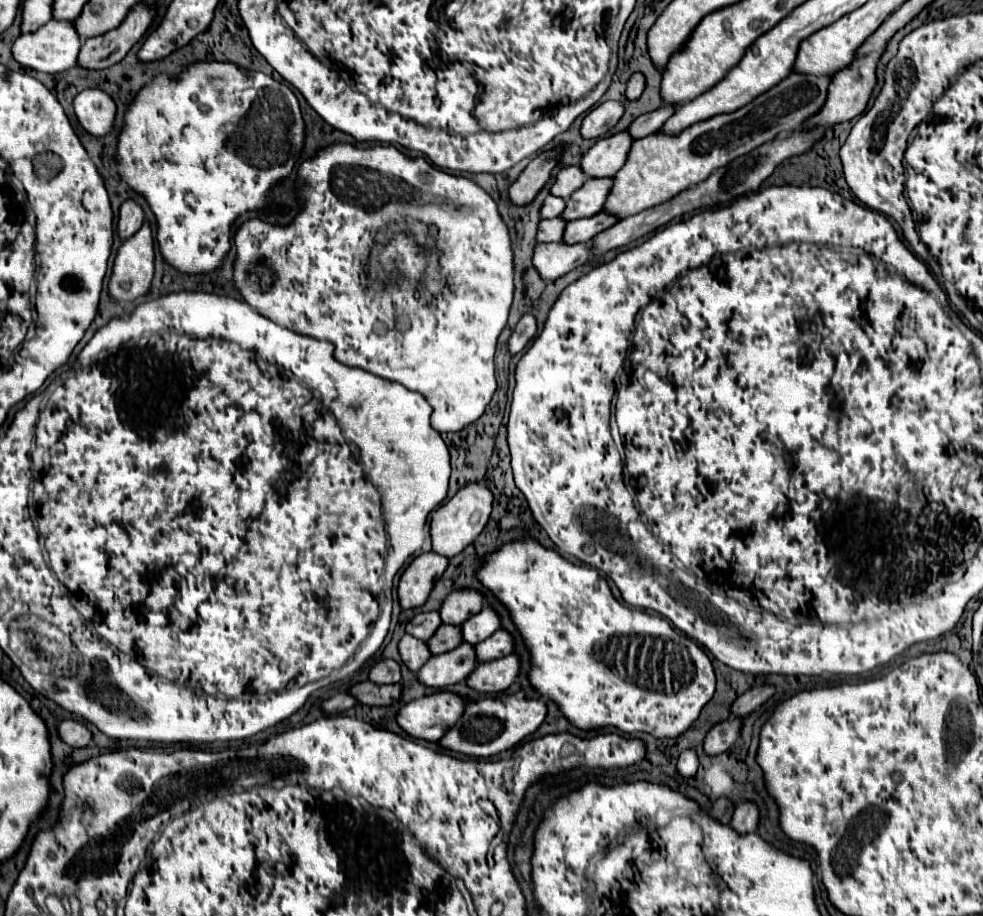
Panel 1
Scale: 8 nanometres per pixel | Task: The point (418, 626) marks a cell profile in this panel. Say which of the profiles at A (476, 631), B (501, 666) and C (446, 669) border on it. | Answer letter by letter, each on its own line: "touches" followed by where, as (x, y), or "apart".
A: apart
B: apart
C: apart

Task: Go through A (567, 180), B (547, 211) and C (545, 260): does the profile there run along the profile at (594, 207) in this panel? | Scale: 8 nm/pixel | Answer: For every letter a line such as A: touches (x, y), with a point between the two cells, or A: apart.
A: touches (577, 189)
B: touches (565, 207)
C: apart

